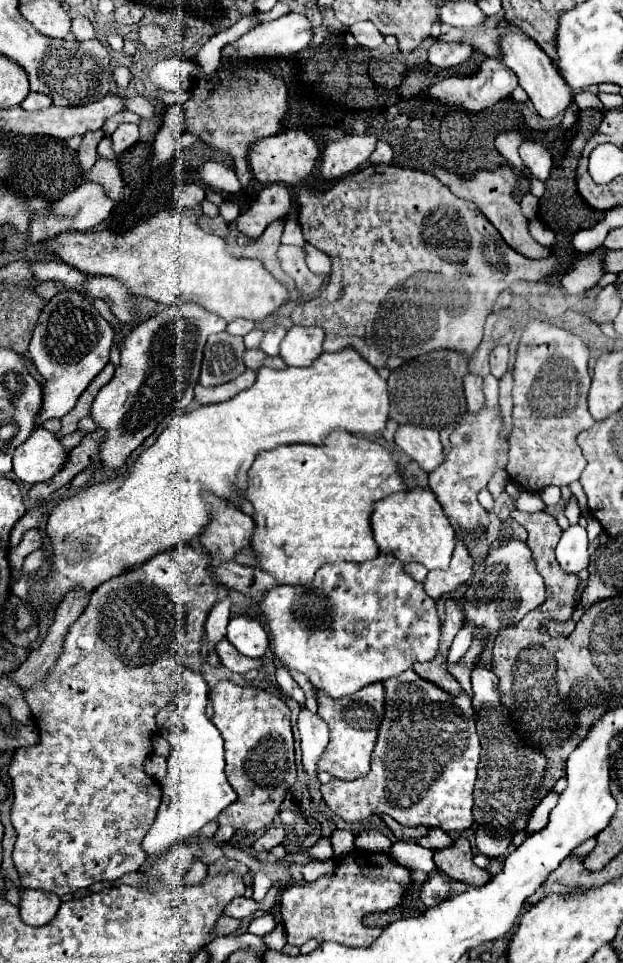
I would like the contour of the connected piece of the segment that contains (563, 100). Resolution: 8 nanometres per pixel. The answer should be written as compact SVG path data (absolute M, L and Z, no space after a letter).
M506 20L500 22L500 28L508 28L508 32L504 32L504 56L500 56L500 60L518 76L518 84L526 90L536 112L546 120L556 118L570 106L574 98L572 90L568 88L568 84L564 84L564 78L560 76L560 72L556 72L556 66L552 64L548 54L530 36L524 36L524 32L514 26L516 24L508 24Z

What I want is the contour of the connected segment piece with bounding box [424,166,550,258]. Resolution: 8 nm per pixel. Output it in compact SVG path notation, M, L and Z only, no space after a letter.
M428 166L428 168L424 168L424 170L426 170L428 174L432 174L432 176L436 176L440 182L444 182L448 188L452 188L452 192L454 192L456 196L466 198L466 200L472 200L472 202L480 208L480 212L496 226L496 230L502 234L504 242L506 242L508 246L512 246L516 252L520 252L520 254L526 256L526 258L546 258L546 256L550 254L550 250L548 250L546 246L540 246L540 244L528 234L528 220L526 220L526 216L522 214L520 204L512 198L512 190L514 190L514 186L516 186L518 174L516 174L510 166L502 166L502 168L496 170L496 172L480 170L480 172L476 172L474 176L468 176L468 178L454 174L454 172L450 172L450 170L446 170L444 166Z

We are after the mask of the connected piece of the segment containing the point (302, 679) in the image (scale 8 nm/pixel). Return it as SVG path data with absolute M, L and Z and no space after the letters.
M291 672L291 675L305 692L306 708L310 710L312 713L317 713L318 702L315 697L312 684L310 684L310 682L306 680L307 678L304 676L304 674L300 674L300 672Z

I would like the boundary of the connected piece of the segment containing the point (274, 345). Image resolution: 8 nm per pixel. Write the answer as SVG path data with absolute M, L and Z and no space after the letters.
M272 326L270 330L266 330L266 334L260 342L260 350L264 350L268 356L276 356L284 334L286 334L286 328L282 328L282 326Z

